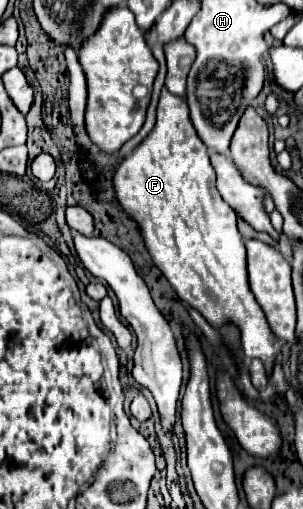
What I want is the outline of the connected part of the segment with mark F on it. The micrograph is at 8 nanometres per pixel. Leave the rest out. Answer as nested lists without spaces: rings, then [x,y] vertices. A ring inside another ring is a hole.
[[[167,88],[161,90],[157,104],[157,122],[149,136],[115,170],[113,188],[121,210],[133,222],[137,222],[153,264],[169,280],[179,298],[183,298],[195,310],[199,310],[205,316],[205,320],[209,320],[209,324],[213,324],[215,328],[223,328],[227,322],[237,324],[241,328],[243,354],[247,358],[259,358],[265,364],[267,372],[271,372],[271,366],[277,358],[277,352],[271,344],[273,332],[247,282],[245,246],[237,230],[237,216],[233,208],[229,208],[229,204],[221,200],[221,194],[215,188],[215,172],[209,162],[207,148],[199,140],[191,124],[189,106],[183,96],[171,94]]]

